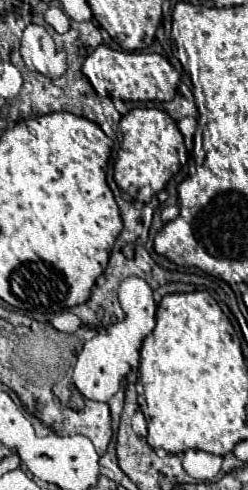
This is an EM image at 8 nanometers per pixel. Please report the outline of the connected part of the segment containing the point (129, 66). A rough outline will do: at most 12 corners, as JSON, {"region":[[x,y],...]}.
{"region":[[99,45],[83,75],[99,97],[171,101],[175,67]]}

